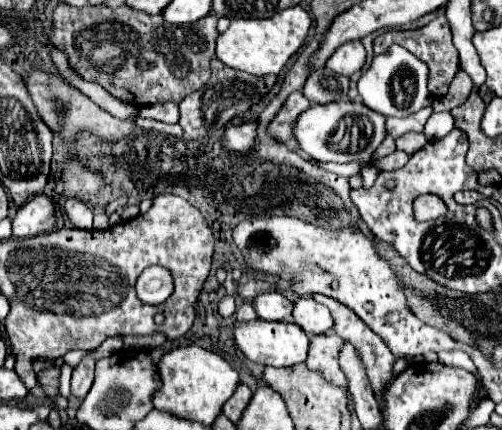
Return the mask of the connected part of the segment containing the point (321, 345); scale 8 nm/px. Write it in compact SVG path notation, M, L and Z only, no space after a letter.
M327 331L321 335L311 335L311 345L309 345L309 355L307 355L307 367L323 371L323 375L333 381L333 385L345 387L345 375L339 369L337 355L341 349L341 337L335 335L335 331Z

